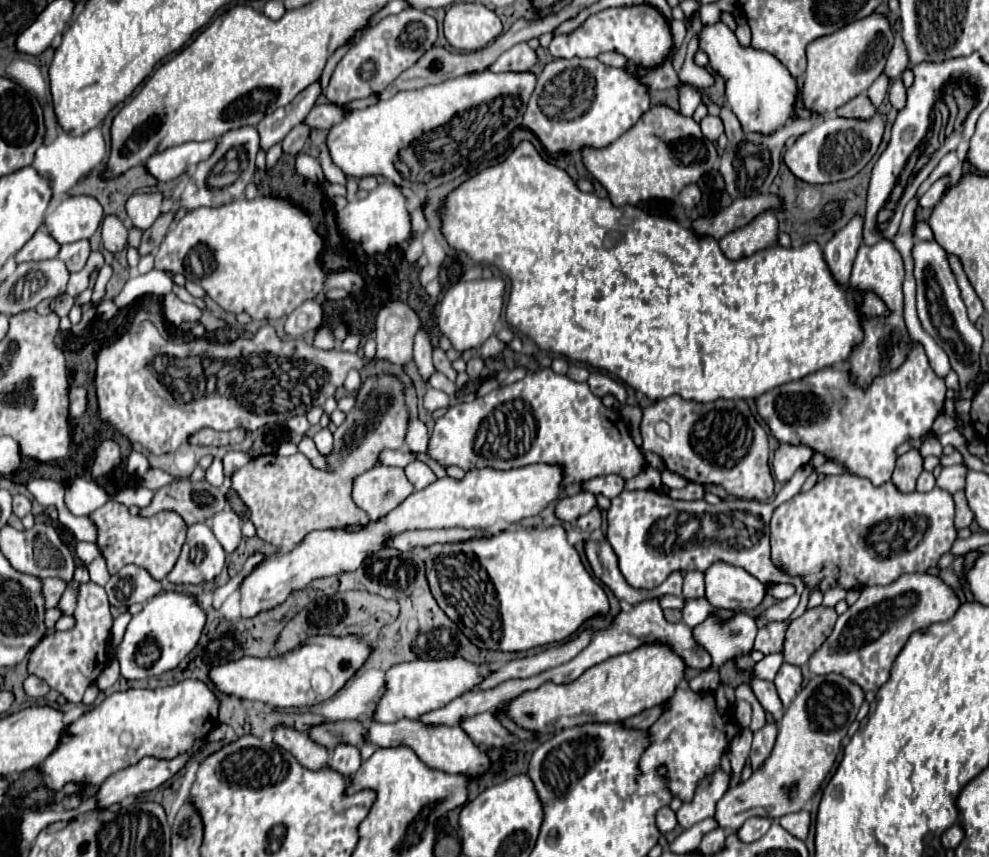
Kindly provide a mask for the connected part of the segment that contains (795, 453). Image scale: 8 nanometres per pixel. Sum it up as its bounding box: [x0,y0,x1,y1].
[772,443,814,483]

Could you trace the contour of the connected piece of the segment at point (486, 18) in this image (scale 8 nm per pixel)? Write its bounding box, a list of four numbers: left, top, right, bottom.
[444,3,502,51]

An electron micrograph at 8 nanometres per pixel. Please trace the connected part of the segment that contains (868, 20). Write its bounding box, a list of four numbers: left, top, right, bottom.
[804,13,894,115]

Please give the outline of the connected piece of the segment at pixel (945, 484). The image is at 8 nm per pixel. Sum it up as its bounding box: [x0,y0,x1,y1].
[936,465,968,493]

